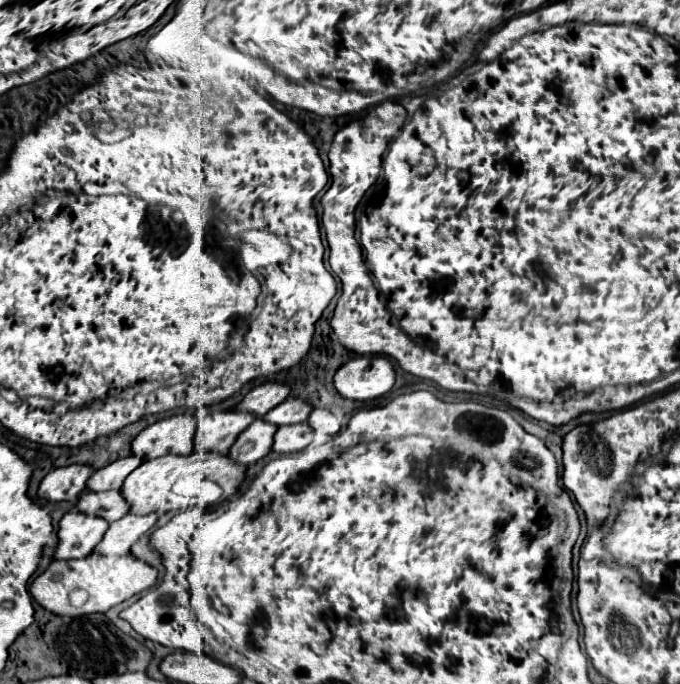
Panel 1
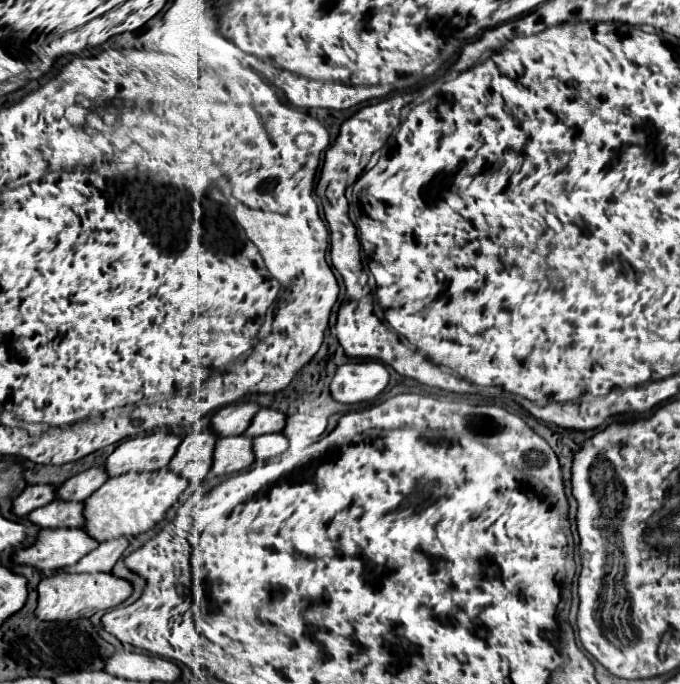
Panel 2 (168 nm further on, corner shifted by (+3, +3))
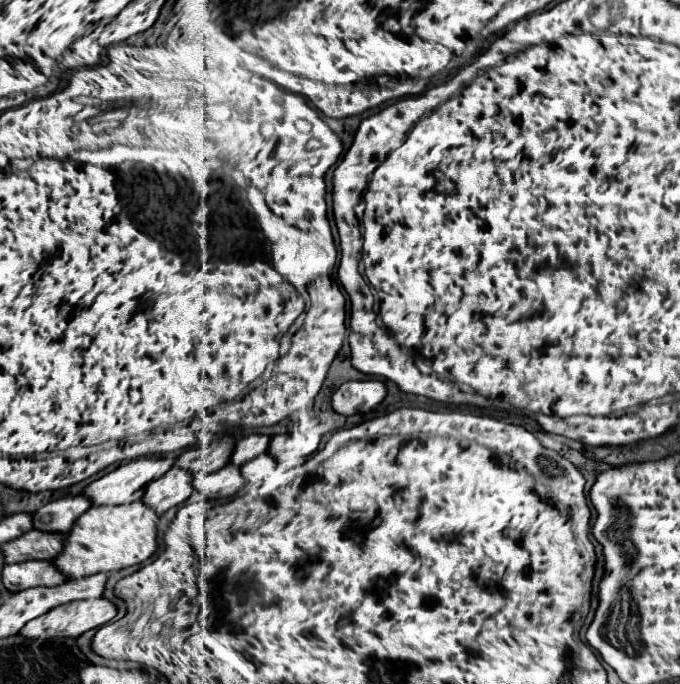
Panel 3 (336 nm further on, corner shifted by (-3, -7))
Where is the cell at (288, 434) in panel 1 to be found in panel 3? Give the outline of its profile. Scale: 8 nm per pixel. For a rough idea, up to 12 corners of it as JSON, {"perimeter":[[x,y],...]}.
{"perimeter":[[268,454],[242,464],[246,482],[256,482],[276,468]]}

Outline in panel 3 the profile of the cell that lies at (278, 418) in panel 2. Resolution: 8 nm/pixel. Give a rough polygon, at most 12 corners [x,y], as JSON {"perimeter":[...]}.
{"perimeter":[[244,436],[236,442],[230,464],[240,466],[264,454],[268,436]]}

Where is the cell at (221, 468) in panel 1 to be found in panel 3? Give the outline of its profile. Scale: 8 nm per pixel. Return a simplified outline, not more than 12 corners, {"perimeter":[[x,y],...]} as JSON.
{"perimeter":[[90,508],[52,562],[78,580],[140,564],[158,516]]}

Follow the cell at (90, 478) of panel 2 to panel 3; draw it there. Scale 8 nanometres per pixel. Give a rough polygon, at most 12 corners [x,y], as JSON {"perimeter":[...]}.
{"perimeter":[[58,498],[32,514],[40,532],[68,532],[92,504]]}

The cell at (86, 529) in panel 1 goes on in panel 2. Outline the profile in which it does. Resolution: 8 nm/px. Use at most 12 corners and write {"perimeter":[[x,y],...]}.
{"perimeter":[[80,528],[40,530],[14,554],[40,570],[74,566],[98,542]]}

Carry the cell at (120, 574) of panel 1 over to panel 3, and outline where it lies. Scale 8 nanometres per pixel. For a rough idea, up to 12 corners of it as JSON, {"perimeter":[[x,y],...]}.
{"perimeter":[[106,598],[64,604],[30,620],[30,640],[78,638],[110,622]]}

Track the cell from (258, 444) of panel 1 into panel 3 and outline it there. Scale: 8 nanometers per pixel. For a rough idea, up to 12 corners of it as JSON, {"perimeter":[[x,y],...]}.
{"perimeter":[[238,466],[208,476],[194,474],[194,490],[206,500],[228,498],[244,486]]}

